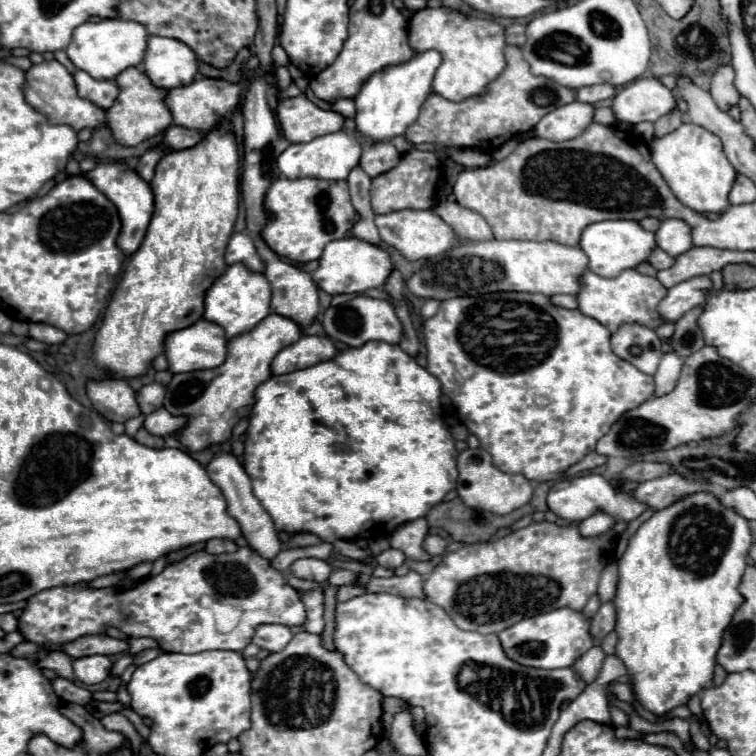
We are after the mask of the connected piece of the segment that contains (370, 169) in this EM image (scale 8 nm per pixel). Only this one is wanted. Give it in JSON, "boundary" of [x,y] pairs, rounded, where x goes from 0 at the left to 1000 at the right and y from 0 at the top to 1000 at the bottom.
{"boundary":[[[509,187],[509,189],[485,189],[480,194],[475,221],[488,234],[499,234],[499,231],[520,224],[528,216],[528,210],[530,210],[528,200],[515,187]]]}

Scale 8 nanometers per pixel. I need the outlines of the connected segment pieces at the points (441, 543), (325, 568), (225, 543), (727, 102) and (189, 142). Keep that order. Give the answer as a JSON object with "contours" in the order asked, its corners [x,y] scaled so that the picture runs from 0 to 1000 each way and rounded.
{"contours":[[[[565,708],[560,724],[562,724],[562,729],[565,729],[567,734],[575,737],[575,734],[586,734],[586,729],[589,729],[589,724],[591,724],[591,716],[589,716],[583,708]]],[[[396,739],[385,747],[385,758],[396,766],[409,766],[417,771],[433,771],[433,766],[440,758],[440,747],[427,739]]],[[[279,713],[271,718],[271,726],[269,729],[276,729],[276,734],[292,734],[292,731],[308,731],[313,729],[313,718],[311,716],[303,716],[303,713]]],[[[959,86],[959,89],[948,89],[946,97],[943,97],[943,104],[940,104],[940,118],[938,123],[943,126],[946,136],[951,139],[951,144],[962,147],[964,142],[975,139],[978,134],[978,120],[972,118],[970,112],[970,104],[972,104],[972,97],[970,97],[970,89]]],[[[226,165],[221,173],[218,173],[218,189],[226,194],[226,197],[250,197],[250,194],[258,194],[261,189],[266,189],[271,181],[269,173],[250,173],[245,168],[234,168],[234,165]]]]}

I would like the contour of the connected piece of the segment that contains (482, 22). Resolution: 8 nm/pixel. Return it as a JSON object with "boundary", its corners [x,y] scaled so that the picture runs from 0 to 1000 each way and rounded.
{"boundary":[[[565,9],[565,12],[552,15],[541,28],[541,60],[546,62],[546,67],[554,67],[554,65],[583,67],[586,83],[575,97],[573,120],[594,134],[610,134],[610,131],[618,131],[626,126],[642,126],[642,115],[647,115],[647,110],[652,104],[657,104],[657,99],[663,99],[663,94],[668,91],[668,62],[671,62],[668,38],[649,25],[620,22],[620,20],[612,20],[594,9],[583,9],[583,12]]]}

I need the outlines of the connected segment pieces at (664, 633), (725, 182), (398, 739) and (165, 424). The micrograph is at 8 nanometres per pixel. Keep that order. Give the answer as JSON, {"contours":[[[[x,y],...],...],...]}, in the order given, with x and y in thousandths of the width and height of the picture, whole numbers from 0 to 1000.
{"contours":[[[[935,649],[909,655],[898,665],[890,665],[888,671],[869,676],[832,713],[829,729],[819,739],[819,771],[816,771],[816,787],[813,787],[813,795],[811,795],[813,806],[816,806],[816,829],[813,829],[813,835],[816,835],[816,856],[813,856],[813,869],[819,869],[827,877],[827,882],[829,882],[829,893],[835,898],[835,911],[837,911],[840,927],[845,927],[864,946],[882,946],[893,935],[909,933],[909,927],[917,919],[925,919],[930,911],[943,909],[946,866],[948,866],[948,861],[954,856],[956,835],[967,824],[970,808],[975,808],[975,803],[980,803],[980,798],[985,795],[985,792],[980,792],[980,784],[978,784],[975,776],[978,776],[978,766],[980,766],[980,761],[983,761],[983,755],[985,755],[985,750],[991,745],[991,737],[988,737],[991,724],[993,724],[993,702],[991,702],[988,687],[975,681],[970,673],[962,673],[962,671],[951,668],[948,657],[935,652]]],[[[903,163],[896,173],[864,184],[861,192],[861,213],[874,226],[877,237],[885,242],[885,250],[906,274],[922,282],[959,282],[964,274],[964,253],[975,237],[975,226],[970,226],[967,216],[959,210],[959,200],[954,194],[954,184],[943,176],[933,173],[925,165]]],[[[528,940],[520,948],[515,980],[530,999],[562,999],[562,983],[546,964],[546,948],[541,940]]],[[[213,538],[192,552],[189,565],[202,575],[218,578],[218,575],[226,575],[226,573],[234,573],[237,567],[242,567],[247,557],[250,557],[247,549],[224,549],[224,544],[218,544],[218,538]]]]}

